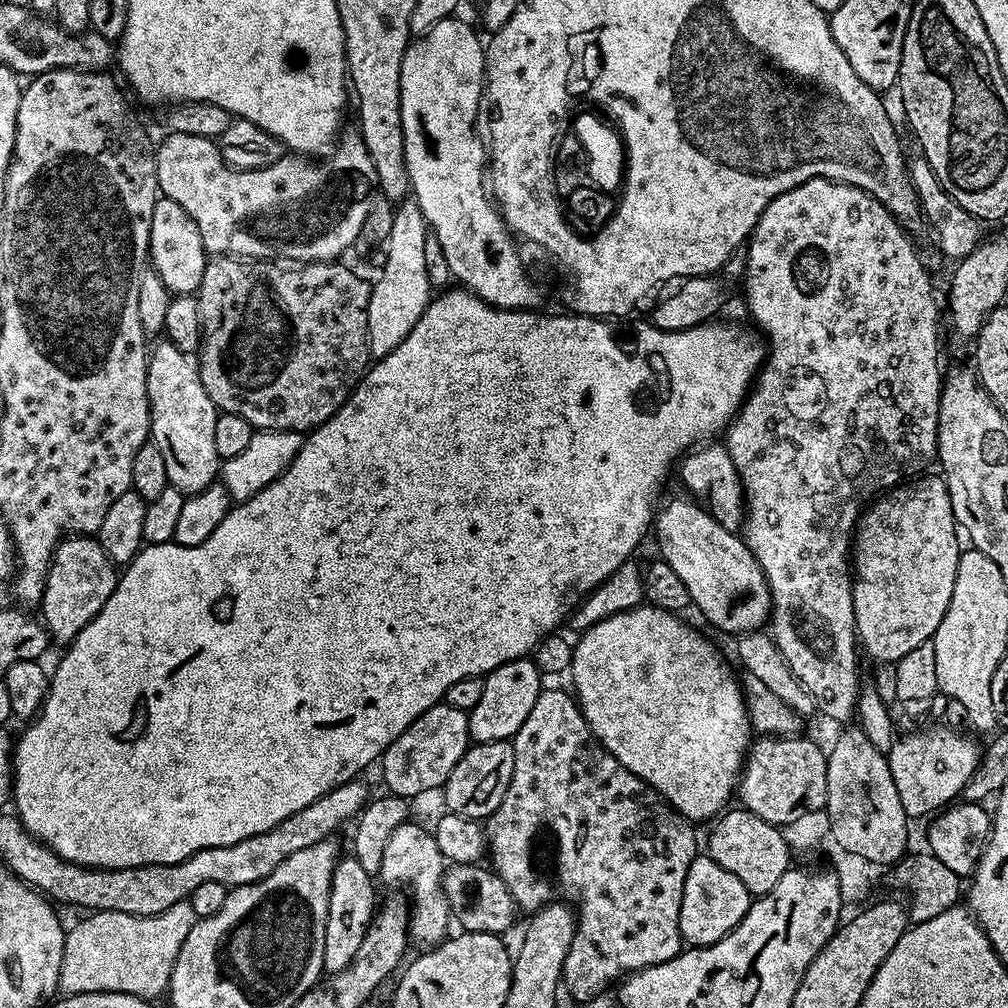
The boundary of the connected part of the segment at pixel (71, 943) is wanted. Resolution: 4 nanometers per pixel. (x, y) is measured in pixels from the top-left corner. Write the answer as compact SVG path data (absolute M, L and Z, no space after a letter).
M174 902L170 910L153 916L121 912L92 912L81 924L67 929L62 950L59 991L64 996L83 992L125 992L153 998L165 991L172 977L174 962L186 934L194 930L198 917L185 903Z

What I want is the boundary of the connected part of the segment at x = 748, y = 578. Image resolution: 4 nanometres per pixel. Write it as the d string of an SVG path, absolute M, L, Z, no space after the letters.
M687 499L672 500L664 509L661 507L655 513L654 536L656 532L656 544L660 547L659 559L667 562L674 570L674 574L682 578L694 608L697 608L714 627L721 628L724 632L736 632L735 634L763 629L770 620L772 595L762 566L758 566L758 558L754 558L752 551L737 533L726 530L726 526L719 524L708 513L707 507L701 506L695 499Z

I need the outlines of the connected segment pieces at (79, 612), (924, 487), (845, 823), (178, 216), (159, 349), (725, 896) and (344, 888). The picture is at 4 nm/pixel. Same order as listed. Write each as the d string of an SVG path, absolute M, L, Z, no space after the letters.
M72 534L60 541L56 546L56 552L52 556L52 565L48 567L48 577L44 579L44 596L38 605L39 611L44 611L42 623L47 629L49 637L56 640L61 646L71 644L73 638L87 626L106 606L106 598L114 594L118 579L117 565L102 550L99 539L88 534Z
M917 475L873 499L870 507L861 515L854 532L852 601L856 635L863 655L865 652L872 660L895 662L910 654L914 646L929 643L946 614L946 606L950 606L950 594L954 594L962 540L950 506L948 487L939 475L928 475Z
M848 726L844 733L836 740L832 752L827 753L828 769L826 770L826 782L828 783L828 802L826 813L829 822L832 824L831 839L839 847L839 851L851 852L861 855L873 864L888 864L892 866L905 855L904 843L908 840L908 828L905 817L900 811L900 799L898 790L894 786L894 780L890 774L887 755L879 752L875 746L871 745L870 738L862 734L859 726Z
M159 197L151 215L149 259L169 293L191 295L200 288L208 261L198 224L173 199Z
M167 338L156 343L151 345L148 354L146 374L150 440L158 446L166 462L169 485L190 497L218 480L222 463L218 450L214 450L214 422L218 409L202 386L200 369L193 357Z
M697 854L690 862L690 870L686 870L686 886L682 886L680 935L692 946L718 942L727 932L734 930L738 922L742 922L752 902L753 897L746 886L742 886L730 870L722 870L722 866L706 854Z
M351 854L341 855L334 866L334 878L330 886L330 906L326 910L326 946L324 947L324 972L341 972L358 954L362 938L372 921L372 913L378 907L373 873L363 869Z

